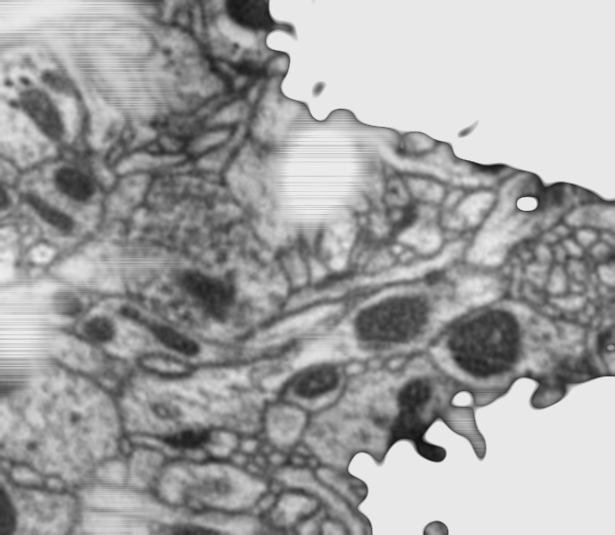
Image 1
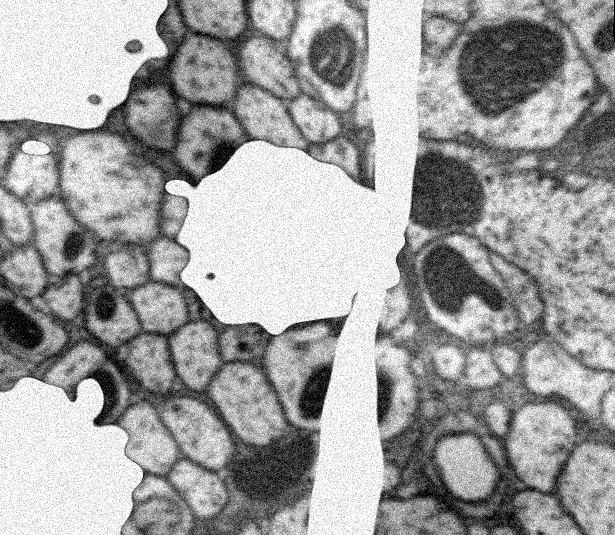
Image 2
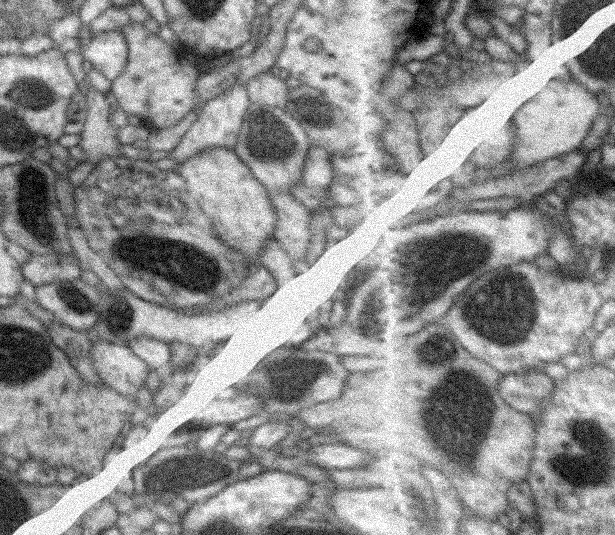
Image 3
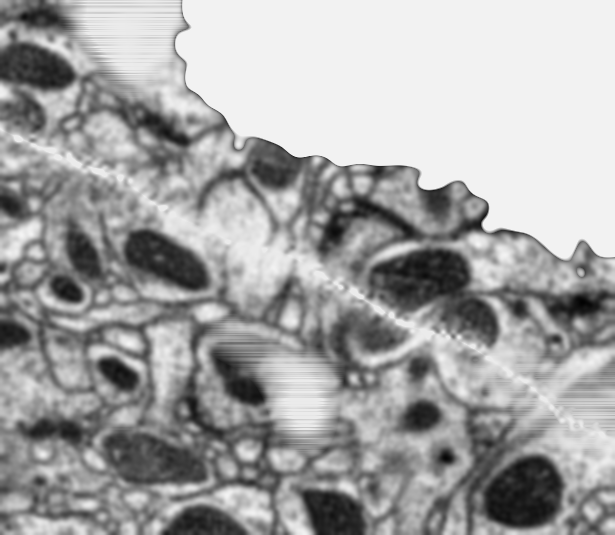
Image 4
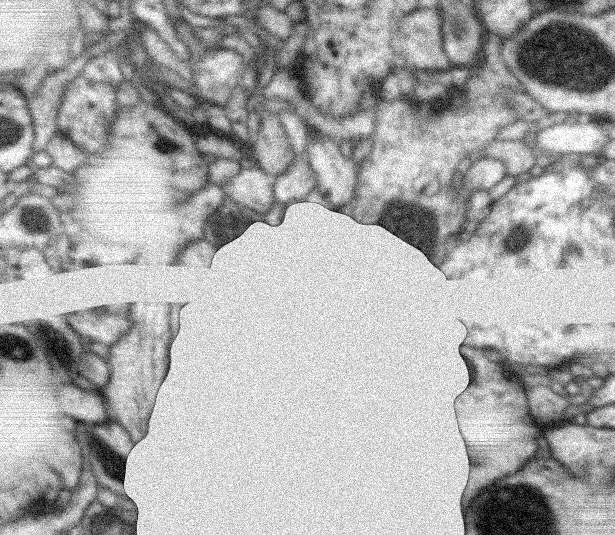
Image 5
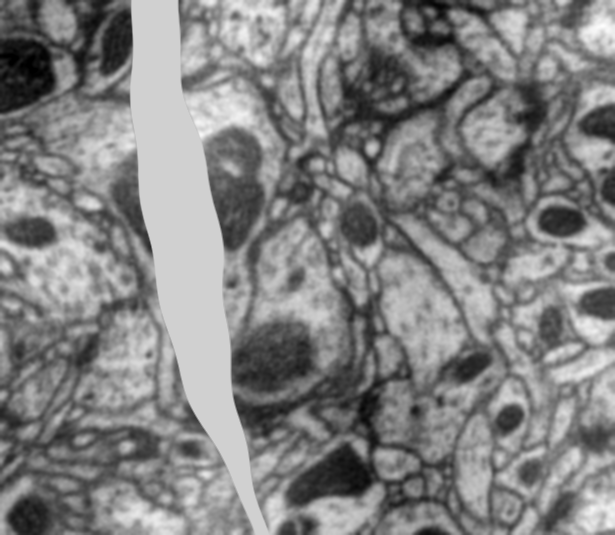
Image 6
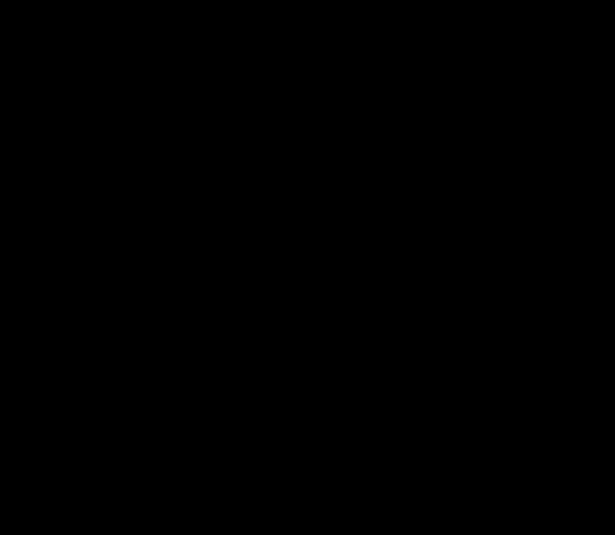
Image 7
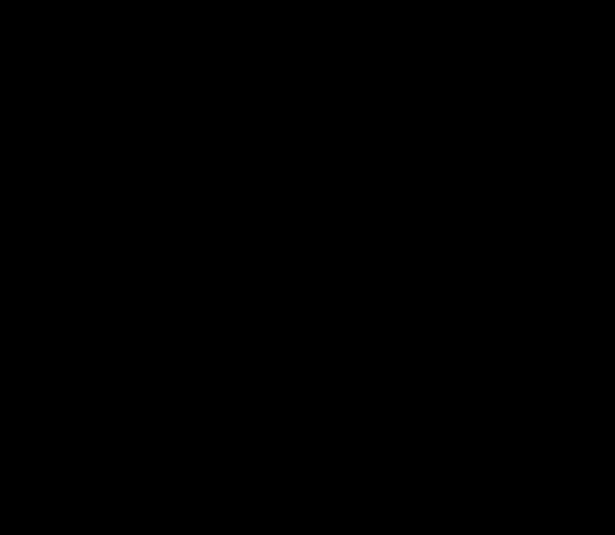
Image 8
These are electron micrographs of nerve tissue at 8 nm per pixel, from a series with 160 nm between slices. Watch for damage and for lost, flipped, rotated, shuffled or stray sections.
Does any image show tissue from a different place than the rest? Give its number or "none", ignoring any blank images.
2

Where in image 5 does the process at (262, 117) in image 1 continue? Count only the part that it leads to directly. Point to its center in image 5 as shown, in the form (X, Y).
(136, 371)

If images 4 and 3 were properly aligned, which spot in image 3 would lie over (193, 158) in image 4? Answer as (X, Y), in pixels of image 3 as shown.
(179, 158)

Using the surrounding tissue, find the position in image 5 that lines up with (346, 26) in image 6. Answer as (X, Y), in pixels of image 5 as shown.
(250, 56)

